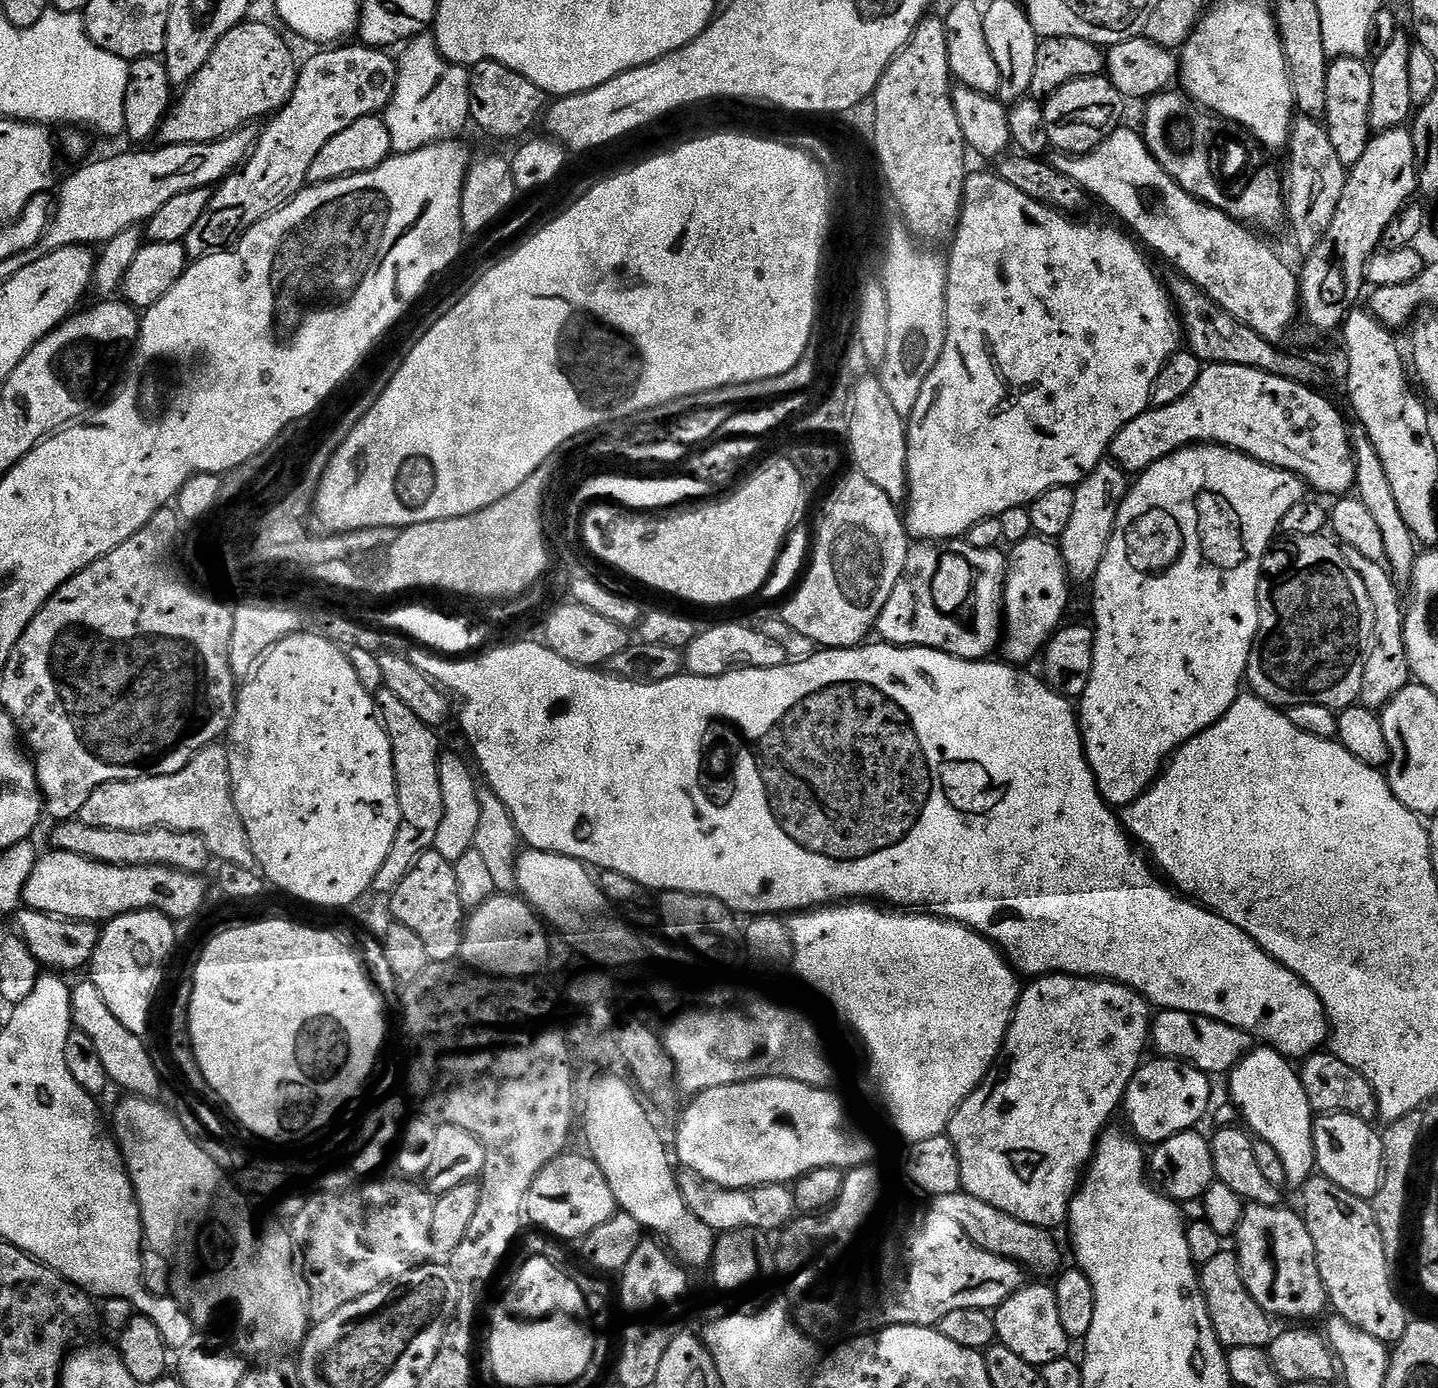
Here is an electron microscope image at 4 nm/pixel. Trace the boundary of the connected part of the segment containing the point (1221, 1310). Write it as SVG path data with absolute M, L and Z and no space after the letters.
M1220 1251L1218 1258L1204 1264L1199 1269L1199 1273L1200 1288L1204 1291L1208 1313L1216 1331L1216 1339L1228 1350L1234 1348L1267 1349L1274 1335L1273 1321L1268 1313L1262 1310L1262 1306L1254 1302L1250 1290L1246 1290L1246 1282L1240 1273L1240 1261L1237 1260L1235 1251Z

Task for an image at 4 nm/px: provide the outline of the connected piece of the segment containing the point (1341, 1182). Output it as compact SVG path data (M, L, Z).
M1345 1112L1317 1115L1312 1125L1319 1175L1366 1201L1378 1194L1384 1177L1384 1142L1381 1133L1372 1127L1369 1121Z

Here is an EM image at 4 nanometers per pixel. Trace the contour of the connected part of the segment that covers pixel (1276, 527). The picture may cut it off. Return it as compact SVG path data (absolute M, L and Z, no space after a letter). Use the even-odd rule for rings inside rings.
M1191 444L1188 448L1179 448L1174 454L1154 462L1135 477L1126 498L1120 504L1116 529L1112 531L1108 549L1096 571L1095 660L1088 682L1082 689L1084 697L1080 704L1078 700L1078 719L1084 734L1084 749L1088 754L1092 773L1096 776L1096 785L1100 787L1100 795L1109 805L1124 806L1136 800L1160 775L1172 753L1185 741L1220 720L1236 697L1241 695L1240 683L1245 683L1252 643L1256 640L1260 625L1258 586L1262 579L1260 571L1264 568L1264 555L1268 552L1272 535L1281 531L1280 523L1286 510L1305 499L1304 488L1306 489L1305 481L1296 473L1286 472L1273 464L1263 464L1253 456L1237 452L1234 448L1226 448L1222 444Z

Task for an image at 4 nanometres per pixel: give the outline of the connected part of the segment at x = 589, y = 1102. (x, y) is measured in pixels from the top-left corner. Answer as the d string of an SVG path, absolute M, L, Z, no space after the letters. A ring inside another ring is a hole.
M623 1075L621 1076L598 1077L589 1086L588 1093L582 1096L582 1104L584 1100L584 1136L588 1139L587 1155L591 1156L598 1166L598 1170L602 1170L606 1182L610 1184L610 1190L614 1194L619 1211L630 1214L630 1218L634 1218L634 1222L638 1222L645 1233L655 1234L659 1237L666 1245L668 1252L685 1269L707 1269L712 1263L712 1255L716 1249L717 1233L688 1209L681 1181L676 1181L677 1169L670 1159L669 1149L668 1152L664 1149L664 1144L660 1141L660 1136L656 1133L656 1128L652 1125L647 1110L640 1105L641 1097L638 1095L637 1089Z

